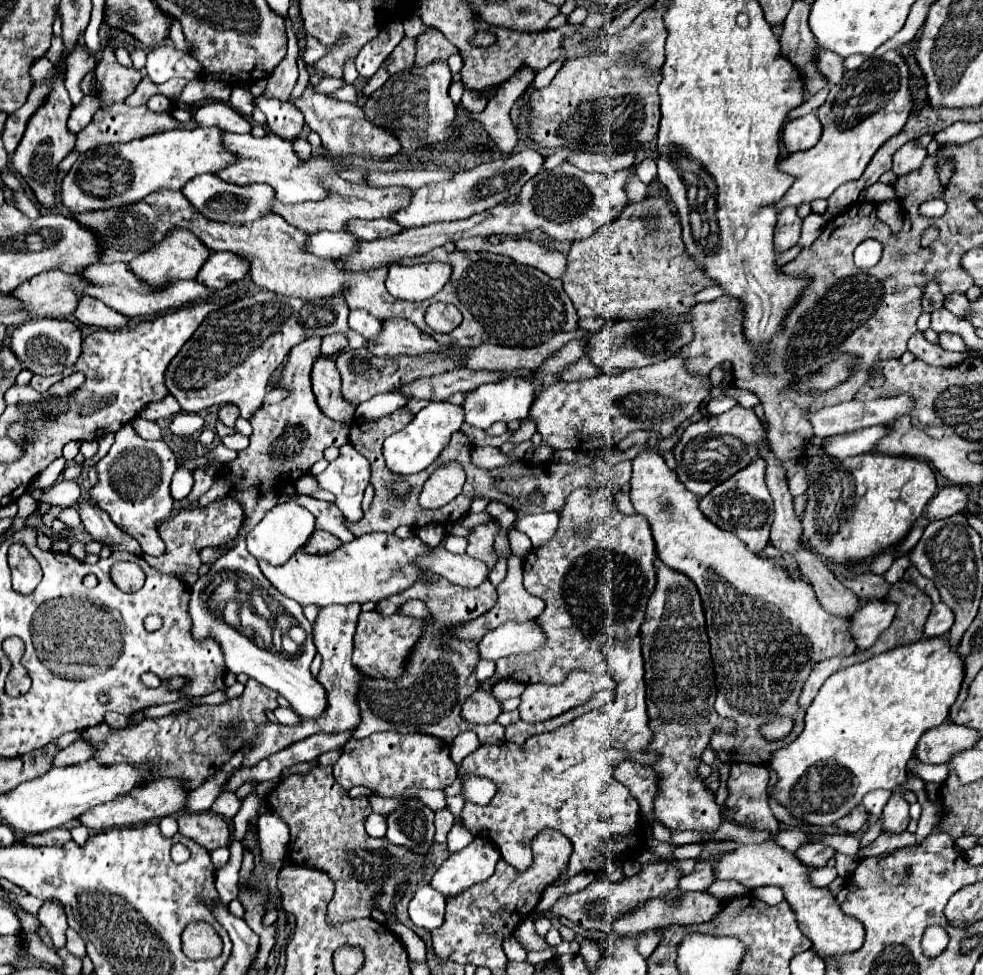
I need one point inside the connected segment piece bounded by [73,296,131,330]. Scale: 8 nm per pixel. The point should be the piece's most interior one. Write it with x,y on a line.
90,311

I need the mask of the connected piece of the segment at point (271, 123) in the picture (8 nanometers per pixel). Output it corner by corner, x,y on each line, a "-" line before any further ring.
255,98
255,106
259,106
265,116
267,116
267,126
273,134
285,138
285,140
295,140
303,132
303,114
291,106
291,102
283,102
277,98

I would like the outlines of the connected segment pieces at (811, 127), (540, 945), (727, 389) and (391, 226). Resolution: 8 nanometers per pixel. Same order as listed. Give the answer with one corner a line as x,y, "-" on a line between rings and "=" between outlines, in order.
815,112
807,114
807,116
801,116
801,118
795,118
795,120
789,120
785,126
783,126
783,132
781,132
781,138
783,138
783,144
789,152
799,152
799,150
809,150
813,148
817,142
819,142
819,136
821,136
821,124
819,124
819,118
=
529,917
523,920
523,924
519,924
519,928
515,928
514,935
528,951
547,950
547,948
551,948
547,944
547,940
535,932
533,920
=
734,384
722,386
723,392
734,397
737,403
745,408
755,407
760,404
759,398
750,391
736,387
=
379,218
379,220
351,220
347,222
347,230
361,240
379,240
379,238
389,238
399,234
399,224
389,218

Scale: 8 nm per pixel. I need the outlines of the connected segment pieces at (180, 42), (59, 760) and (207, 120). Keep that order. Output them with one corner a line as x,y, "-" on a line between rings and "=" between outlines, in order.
171,16
171,28
169,28
169,38
173,40
173,44
177,48
181,48
183,52
189,52
189,46
185,44
185,38
183,38
183,32
181,32
181,24
177,18
=
79,738
79,740
75,740
73,744
69,744
67,748
63,748
63,750
55,756
53,762
55,762
55,766
77,764
77,762
85,762
85,760
93,758
95,752
97,752
97,748
95,748
91,742
=
211,102
195,110
195,120
199,126
219,126
227,132
249,132
251,124
235,112
231,106
225,106
223,102

